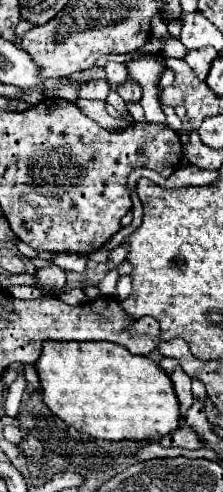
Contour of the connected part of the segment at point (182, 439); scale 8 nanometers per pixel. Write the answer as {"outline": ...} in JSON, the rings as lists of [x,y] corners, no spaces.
{"outline":[[[180,426],[174,432],[170,432],[168,436],[162,436],[160,444],[164,448],[178,446],[178,448],[188,448],[188,450],[198,450],[198,448],[204,446],[202,440],[198,440],[198,436],[194,434],[194,430],[190,426]]]}

